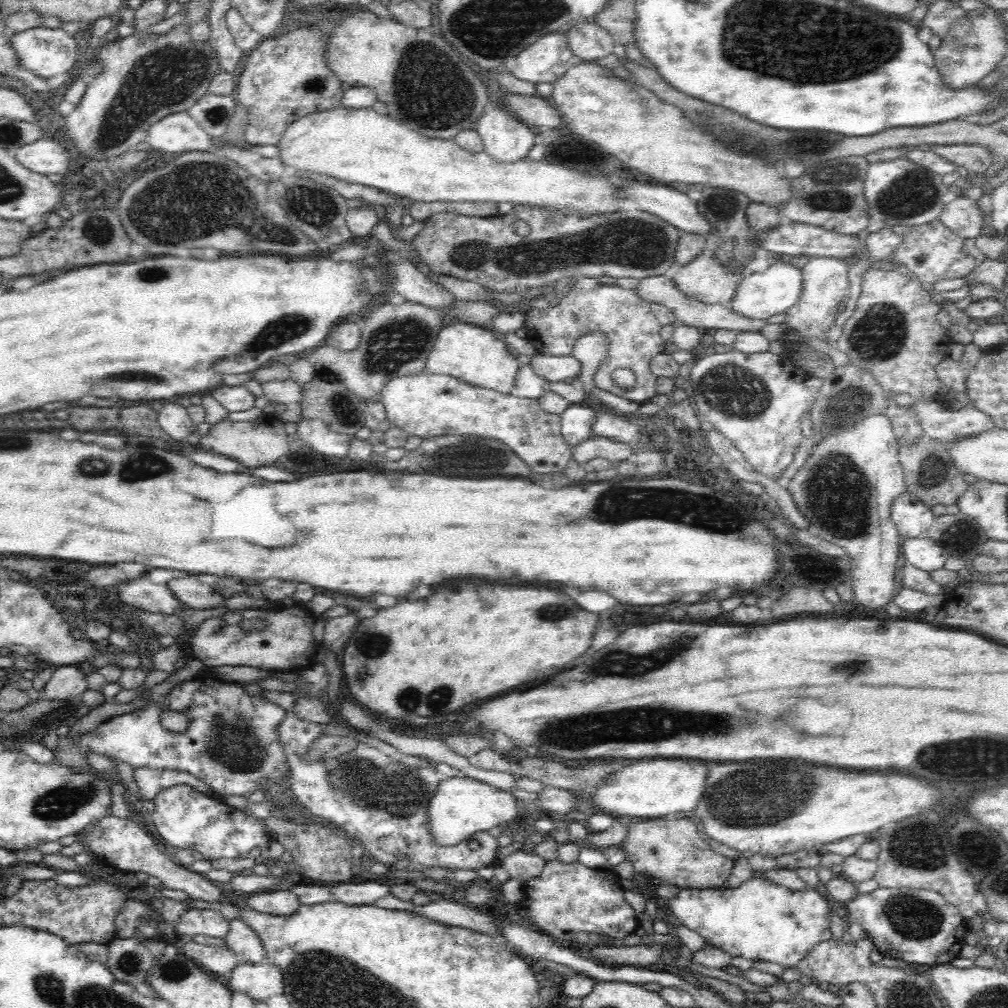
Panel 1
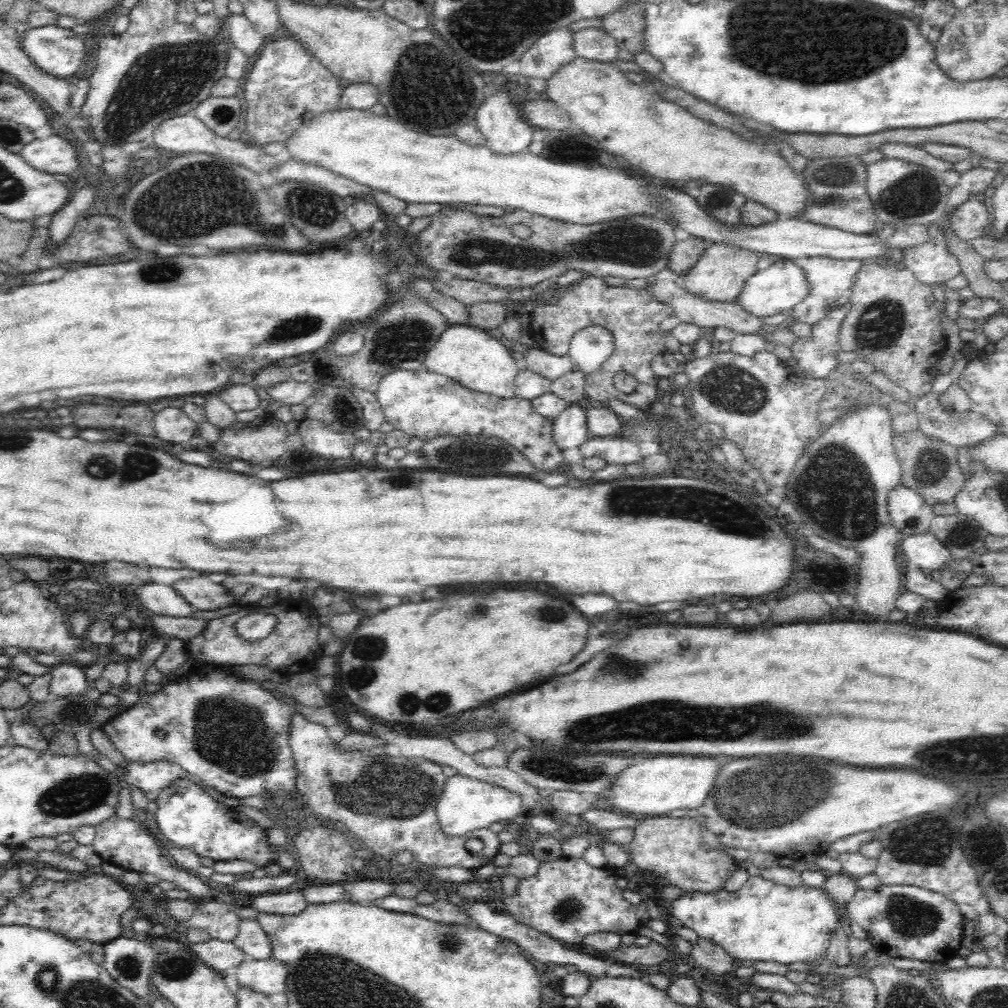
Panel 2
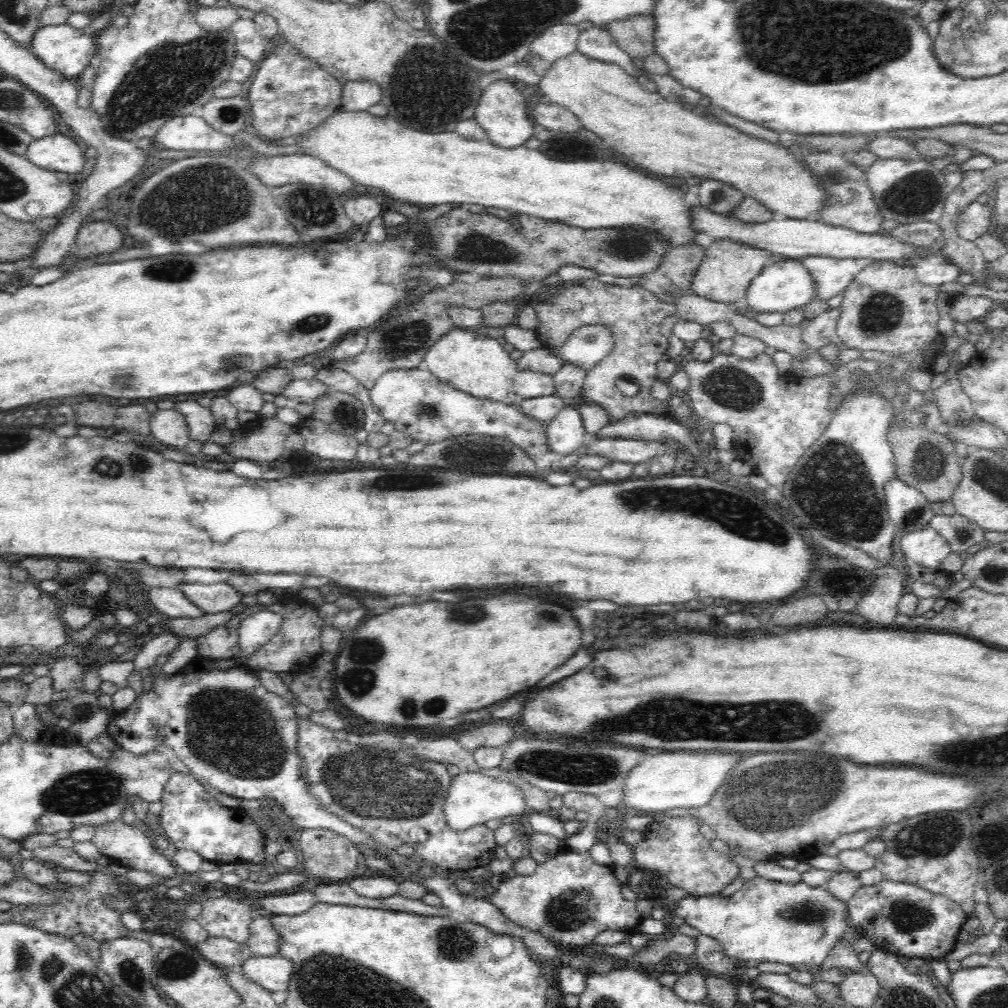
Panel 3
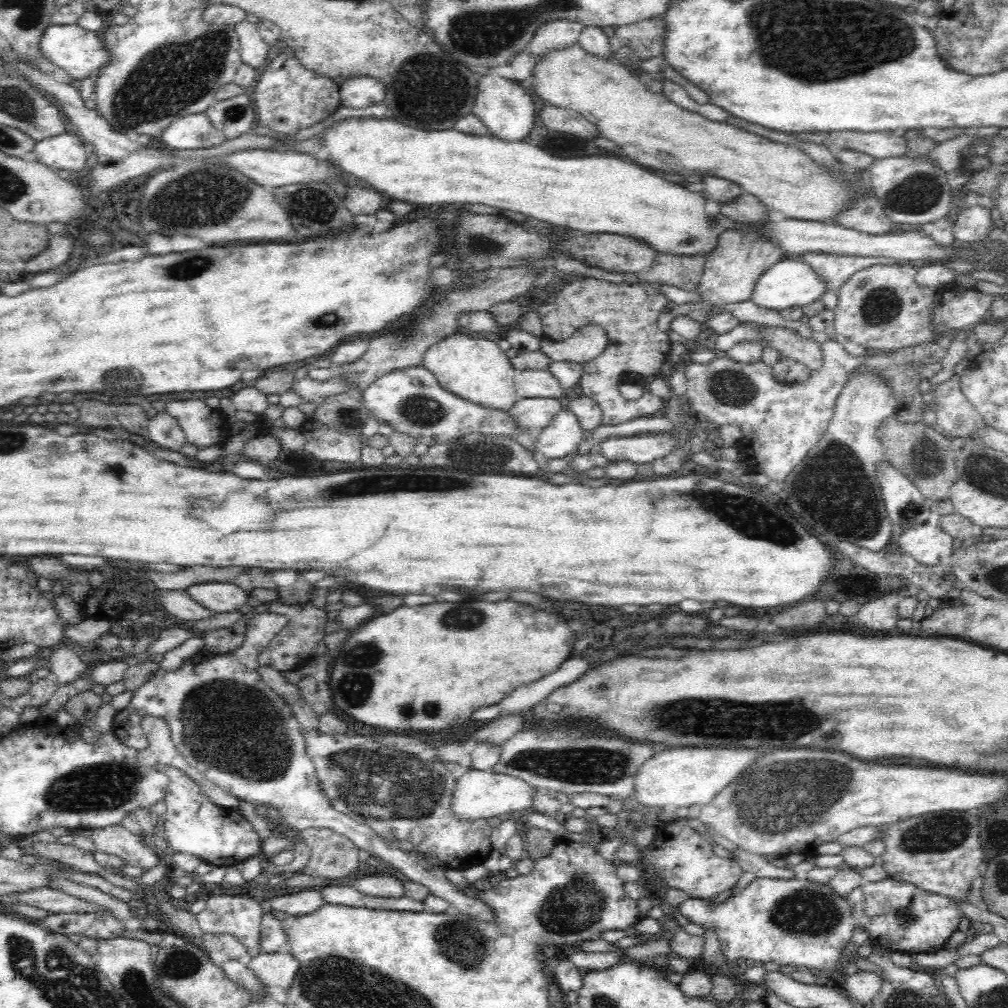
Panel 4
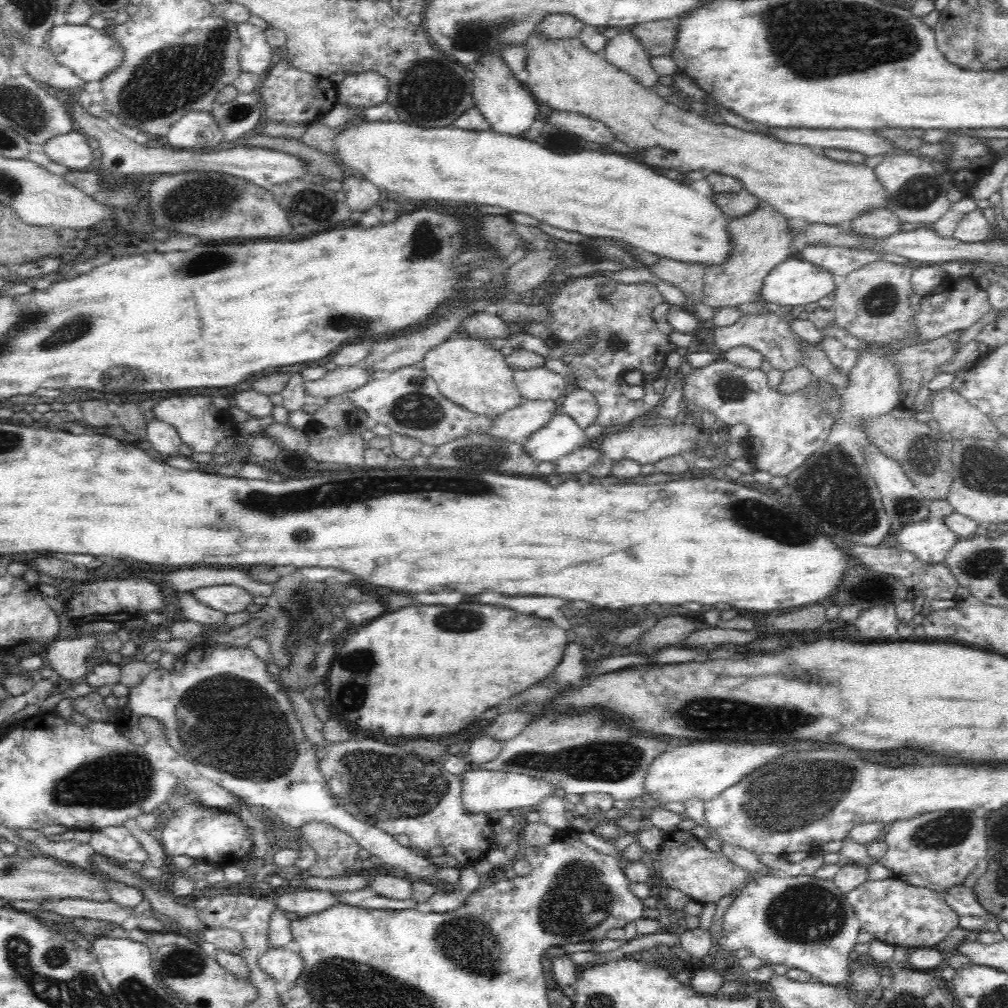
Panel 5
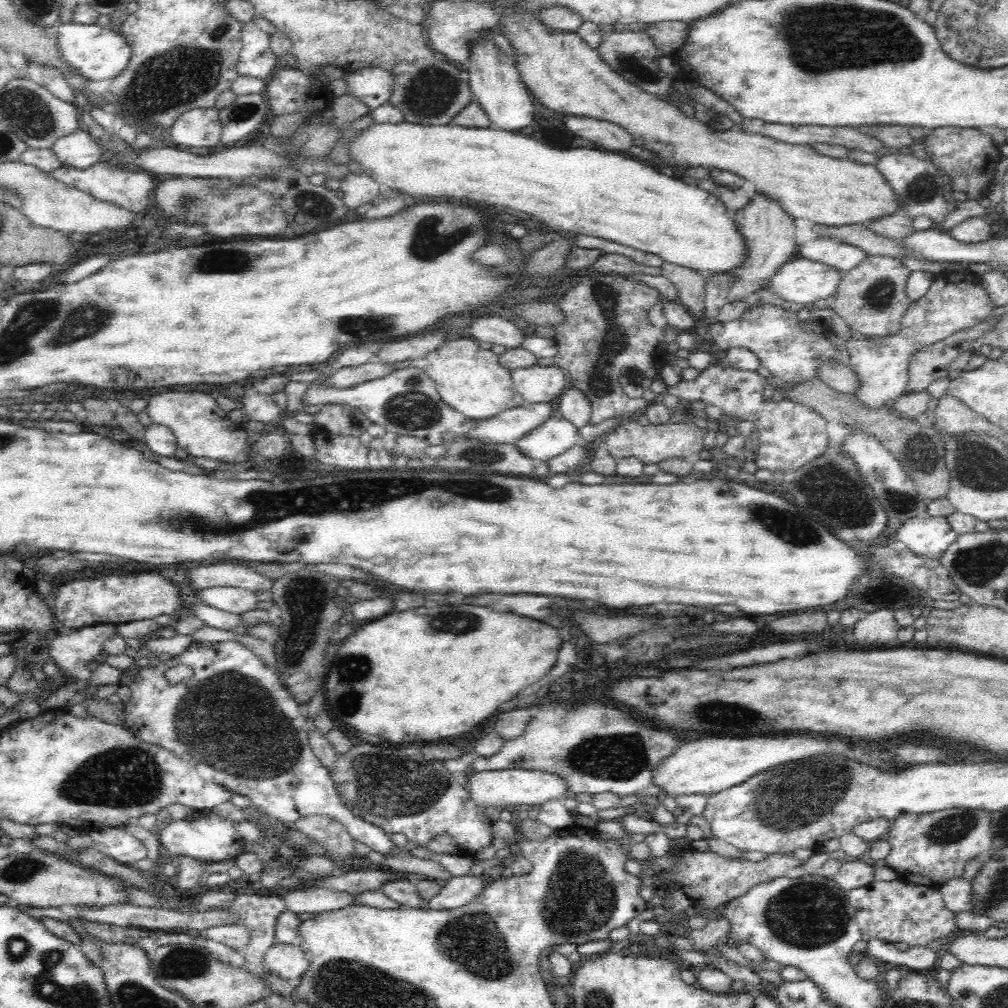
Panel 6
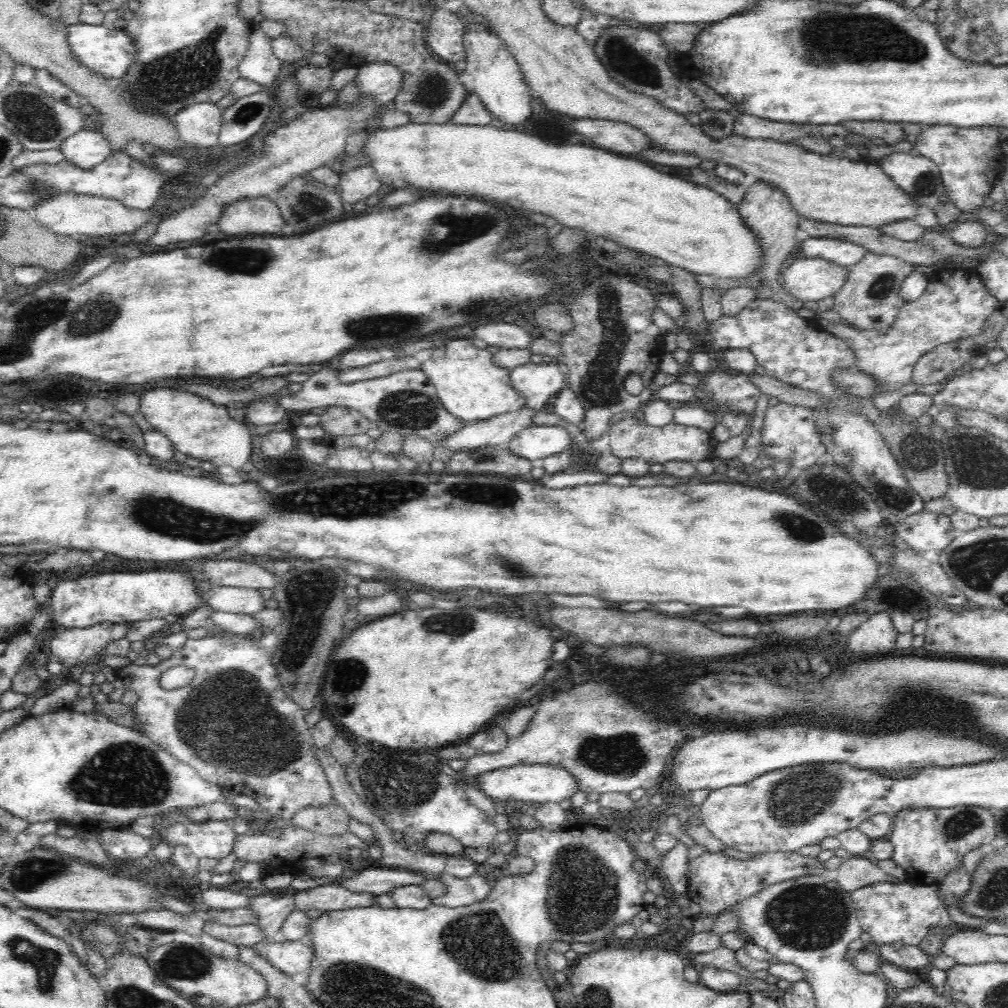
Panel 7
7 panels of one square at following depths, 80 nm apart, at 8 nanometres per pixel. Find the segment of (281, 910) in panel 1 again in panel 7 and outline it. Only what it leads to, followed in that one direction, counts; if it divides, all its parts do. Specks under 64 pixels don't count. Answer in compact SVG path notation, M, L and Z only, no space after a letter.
M335 884L316 886L309 890L300 887L292 899L294 899L294 909L302 912L320 910L327 913L328 911L362 908L362 906L374 904L371 894L349 892L346 888L339 888Z

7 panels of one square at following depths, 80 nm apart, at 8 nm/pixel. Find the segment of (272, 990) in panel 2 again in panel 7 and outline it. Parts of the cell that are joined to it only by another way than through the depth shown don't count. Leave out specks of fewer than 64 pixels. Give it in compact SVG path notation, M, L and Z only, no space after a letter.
M280 942L270 944L264 958L272 967L288 977L309 970L313 958L313 948L301 942Z

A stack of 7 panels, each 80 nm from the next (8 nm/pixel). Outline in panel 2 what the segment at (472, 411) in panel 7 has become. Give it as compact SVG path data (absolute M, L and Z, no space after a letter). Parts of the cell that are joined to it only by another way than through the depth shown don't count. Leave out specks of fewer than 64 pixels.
M470 324L451 325L441 334L439 340L426 352L423 367L467 386L472 390L494 394L502 399L515 396L515 380L521 363L511 356L500 337L491 331L484 331Z

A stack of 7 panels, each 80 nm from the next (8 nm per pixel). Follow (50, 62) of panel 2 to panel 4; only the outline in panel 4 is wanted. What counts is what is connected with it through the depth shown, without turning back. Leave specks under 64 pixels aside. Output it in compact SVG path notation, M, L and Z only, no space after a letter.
M76 24L46 26L40 36L38 49L42 51L42 56L48 58L54 66L58 66L60 72L68 74L76 84L108 62L108 53L102 45L100 32L87 31Z

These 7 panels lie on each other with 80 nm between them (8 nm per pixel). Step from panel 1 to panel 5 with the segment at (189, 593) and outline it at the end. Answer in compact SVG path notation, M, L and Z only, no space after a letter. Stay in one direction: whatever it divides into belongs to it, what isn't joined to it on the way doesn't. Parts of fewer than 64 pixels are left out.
M234 584L202 586L189 592L198 602L226 615L242 612L256 601L245 588Z

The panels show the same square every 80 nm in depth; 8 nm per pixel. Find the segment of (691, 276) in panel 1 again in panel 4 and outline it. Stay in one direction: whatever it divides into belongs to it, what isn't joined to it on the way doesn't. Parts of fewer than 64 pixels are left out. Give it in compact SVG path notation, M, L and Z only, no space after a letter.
M740 231L721 232L718 244L712 252L706 254L702 276L698 280L697 290L706 304L713 306L728 305L729 303L744 302L750 299L754 284L762 276L764 270L780 262L784 253L770 239L744 235Z

